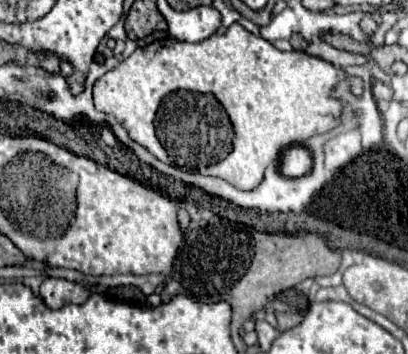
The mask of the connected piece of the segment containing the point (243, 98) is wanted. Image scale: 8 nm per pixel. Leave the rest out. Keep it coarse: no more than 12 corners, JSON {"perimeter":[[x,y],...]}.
{"perimeter":[[240,23],[94,83],[160,161],[248,191],[340,125],[344,69]]}

